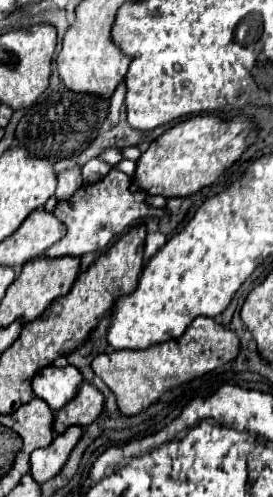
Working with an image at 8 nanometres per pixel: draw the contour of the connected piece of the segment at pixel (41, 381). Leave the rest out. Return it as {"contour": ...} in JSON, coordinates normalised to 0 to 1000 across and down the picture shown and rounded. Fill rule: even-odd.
{"contour":[[[187,732],[121,761],[121,789],[209,829],[245,805],[260,805],[260,797],[275,797],[289,773],[304,773],[304,757],[275,736]]]}

